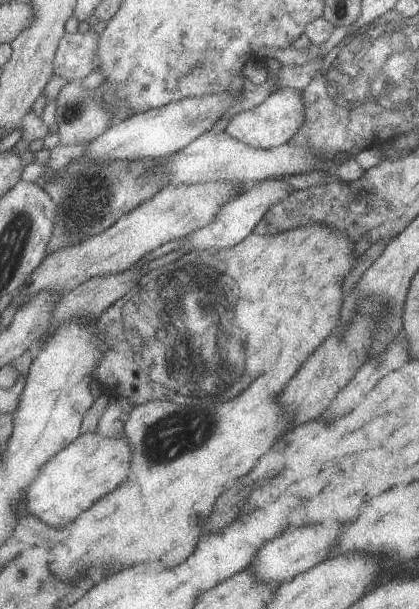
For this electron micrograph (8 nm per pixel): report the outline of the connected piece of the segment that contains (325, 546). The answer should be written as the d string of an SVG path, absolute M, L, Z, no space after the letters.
M311 525L311 527L297 527L295 531L285 529L279 537L275 537L273 541L267 541L257 553L257 557L253 559L250 567L257 581L280 584L325 561L329 558L329 551L333 549L333 545L337 545L335 541L341 535L342 528L344 528L343 525L315 525L315 527Z

